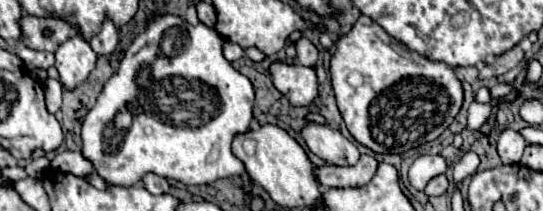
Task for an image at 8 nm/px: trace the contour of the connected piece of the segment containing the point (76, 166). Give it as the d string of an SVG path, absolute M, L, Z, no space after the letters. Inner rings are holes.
M71 150L57 152L57 156L51 160L51 168L73 176L85 176L93 172L91 162L87 162L87 158L83 158L81 152L71 152Z

